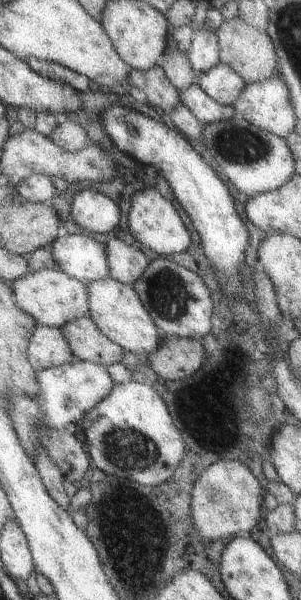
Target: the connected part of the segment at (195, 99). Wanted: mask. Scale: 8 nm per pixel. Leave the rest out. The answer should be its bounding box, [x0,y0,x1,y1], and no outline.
[178,83,236,126]

